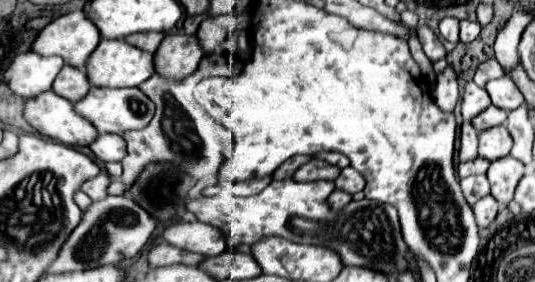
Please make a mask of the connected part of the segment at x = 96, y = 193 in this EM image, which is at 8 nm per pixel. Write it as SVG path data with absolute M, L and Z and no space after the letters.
M101 172L99 176L87 180L81 190L83 190L91 200L103 200L103 198L107 196L107 186L109 186L109 182L111 182L111 180L109 180L109 174L107 174L107 172Z

